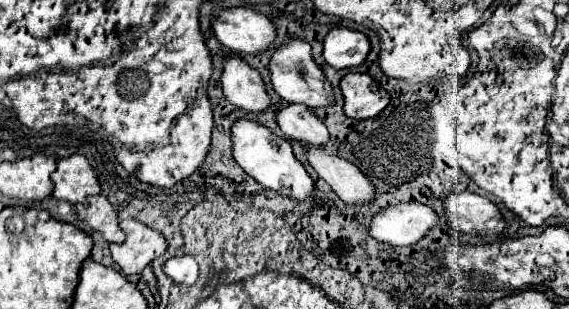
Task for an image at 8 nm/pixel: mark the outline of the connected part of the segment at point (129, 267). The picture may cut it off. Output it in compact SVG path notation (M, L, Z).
M134 219L120 221L120 227L126 235L126 241L122 245L110 245L110 251L112 259L126 275L142 273L146 265L164 255L168 243L160 231L154 231Z

